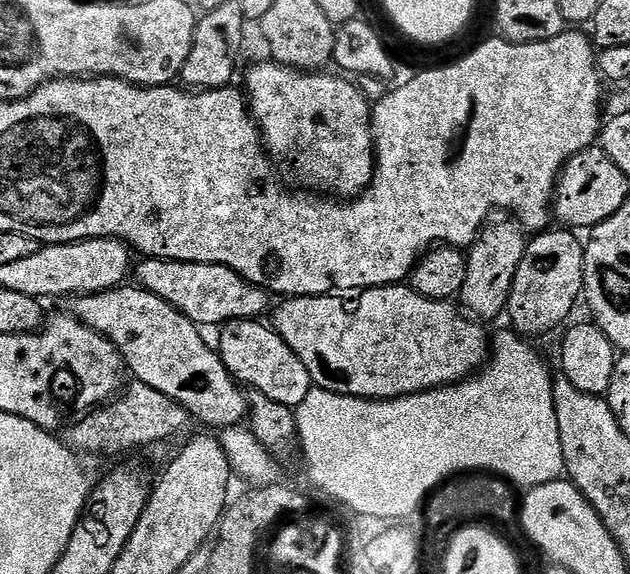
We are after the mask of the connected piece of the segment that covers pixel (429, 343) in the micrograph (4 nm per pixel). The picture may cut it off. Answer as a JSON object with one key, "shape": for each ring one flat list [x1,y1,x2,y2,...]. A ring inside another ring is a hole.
{"shape":[[408,283,383,285,377,289,365,289,357,297,360,297,357,301,348,301,352,299,345,299,340,295,290,297,281,300,279,302,281,305,277,309,275,306,271,310,271,328,276,330,276,334,290,347,290,351,294,351,294,355,298,355,298,359,302,359,302,367,306,367,306,371,310,371,310,379,315,388,334,391,338,395,365,397,371,401,389,401,395,397,405,397,406,395,421,393,427,389,441,389,444,385,454,385,458,381,467,381,473,373,484,368,490,356,490,333,484,330,487,328,479,320,465,315,459,308,456,310,452,301,435,301,429,297,424,297]]}

